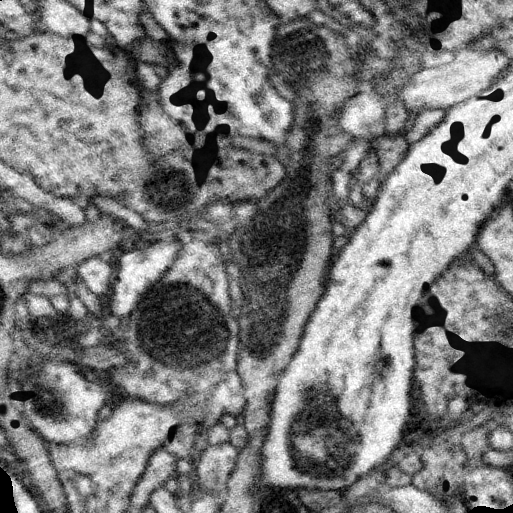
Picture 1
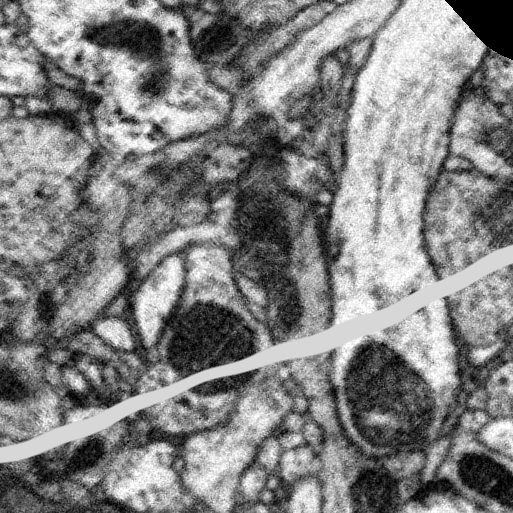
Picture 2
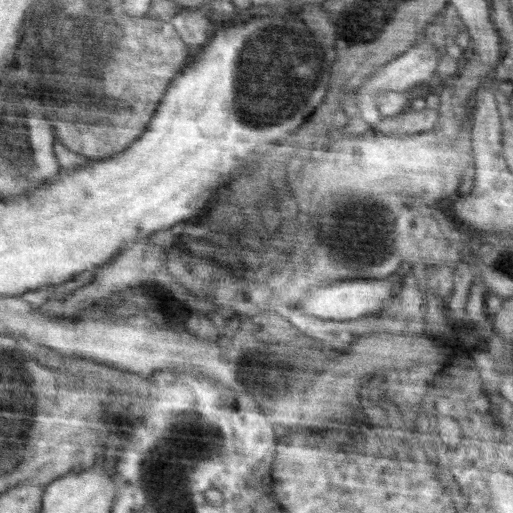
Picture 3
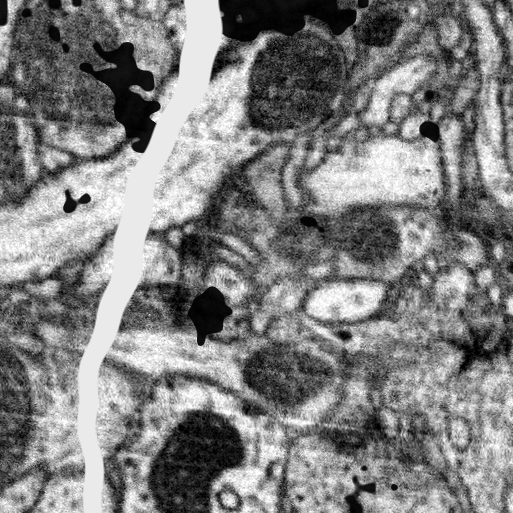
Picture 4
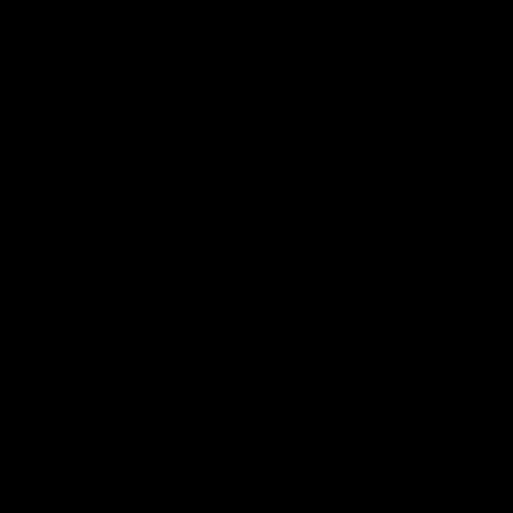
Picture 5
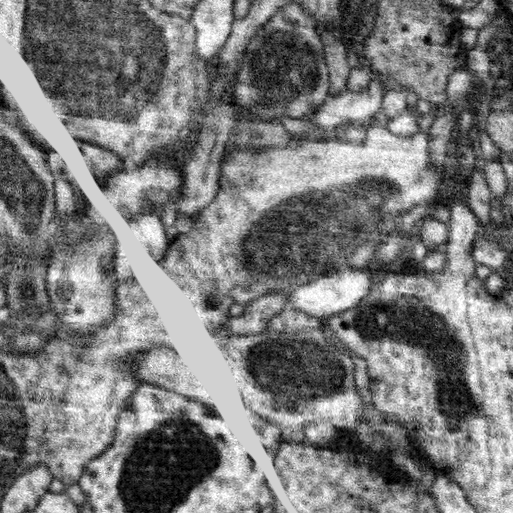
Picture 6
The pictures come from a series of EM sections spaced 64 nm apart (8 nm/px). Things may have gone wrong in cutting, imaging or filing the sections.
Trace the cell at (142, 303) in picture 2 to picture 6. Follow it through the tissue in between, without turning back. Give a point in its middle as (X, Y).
(341, 290)

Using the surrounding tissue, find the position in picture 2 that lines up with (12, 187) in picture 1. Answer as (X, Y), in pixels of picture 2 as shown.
(1, 275)

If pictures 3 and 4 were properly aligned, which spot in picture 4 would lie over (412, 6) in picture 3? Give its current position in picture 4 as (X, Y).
(421, 7)

